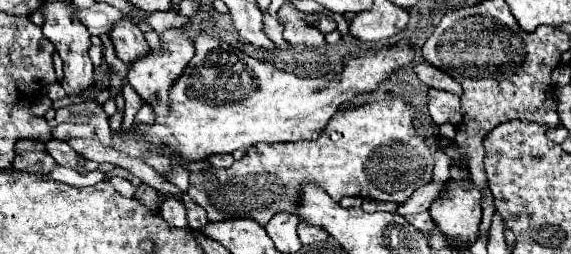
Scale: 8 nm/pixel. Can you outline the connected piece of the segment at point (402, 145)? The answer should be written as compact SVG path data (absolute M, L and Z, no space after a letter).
M392 98L358 108L338 110L316 140L256 144L246 152L242 160L234 162L230 168L190 172L190 186L186 194L206 210L210 222L222 222L230 218L250 218L260 226L266 226L268 220L278 212L298 214L298 194L304 182L318 184L336 202L340 202L344 196L400 202L406 200L410 192L430 182L432 168L434 168L434 158L432 152L428 152L426 138L416 130L412 106L400 98Z

